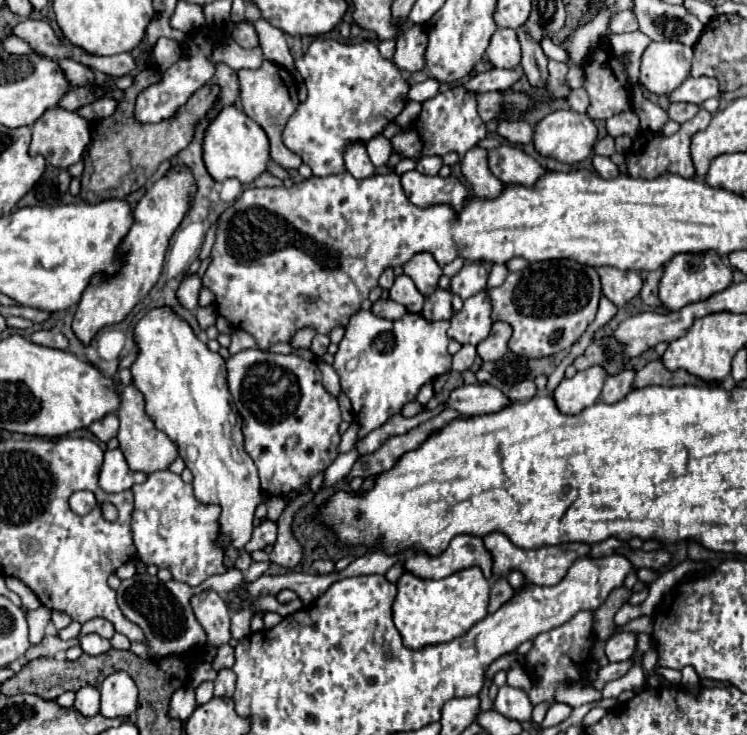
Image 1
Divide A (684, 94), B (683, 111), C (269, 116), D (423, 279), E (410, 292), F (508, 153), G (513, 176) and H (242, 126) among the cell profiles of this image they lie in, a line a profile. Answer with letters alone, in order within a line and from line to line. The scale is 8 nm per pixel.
A
B
C
D
E
F G
H

